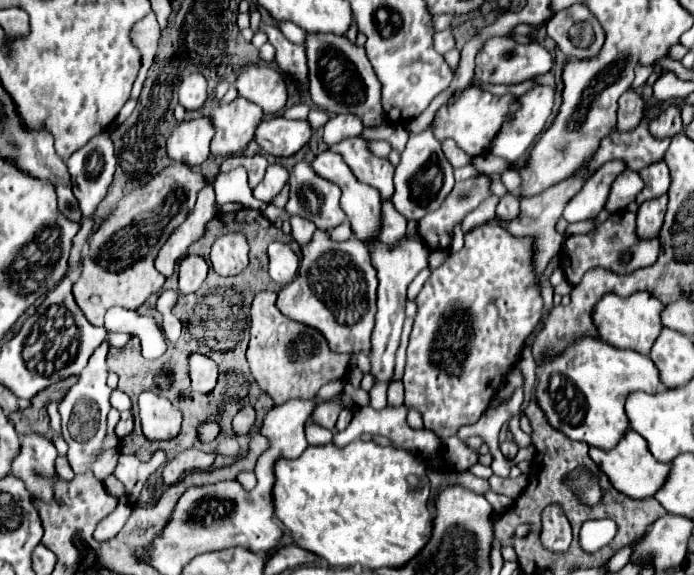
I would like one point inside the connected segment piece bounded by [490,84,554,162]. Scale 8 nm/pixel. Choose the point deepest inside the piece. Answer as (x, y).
(518, 135)

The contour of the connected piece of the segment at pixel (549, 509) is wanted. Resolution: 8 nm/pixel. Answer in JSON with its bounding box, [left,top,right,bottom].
[540,504,572,554]

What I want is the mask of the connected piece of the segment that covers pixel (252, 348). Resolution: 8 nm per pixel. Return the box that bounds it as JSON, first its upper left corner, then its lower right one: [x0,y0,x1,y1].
[248,292,350,404]

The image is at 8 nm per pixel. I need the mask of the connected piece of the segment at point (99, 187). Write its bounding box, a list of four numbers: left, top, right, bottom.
[66,132,116,214]

